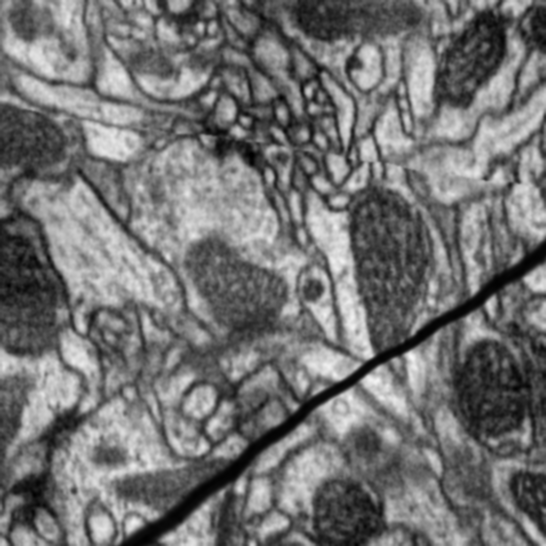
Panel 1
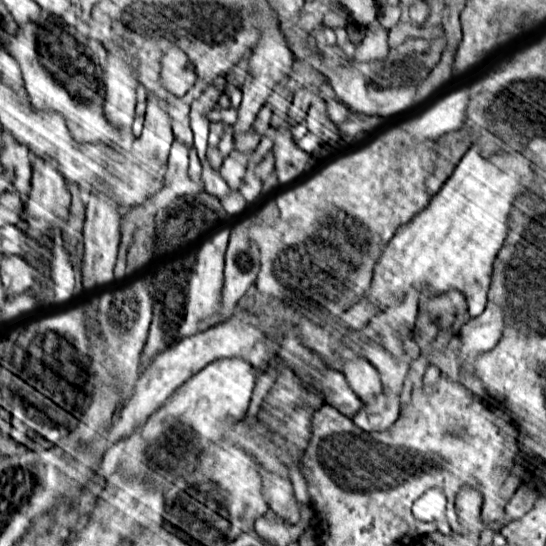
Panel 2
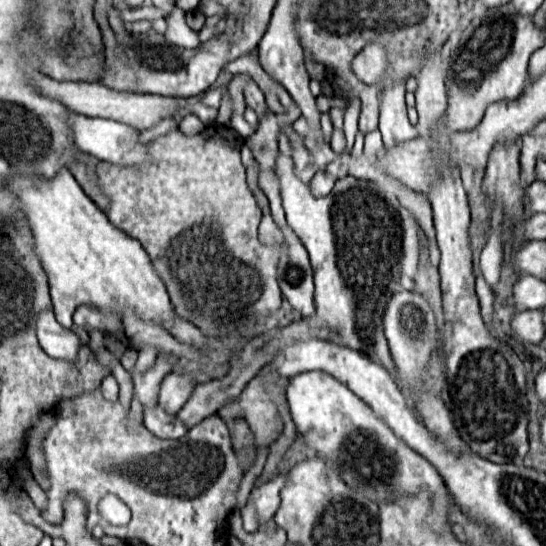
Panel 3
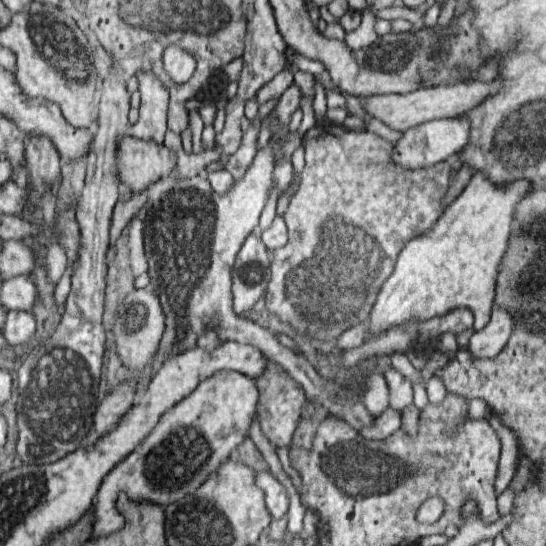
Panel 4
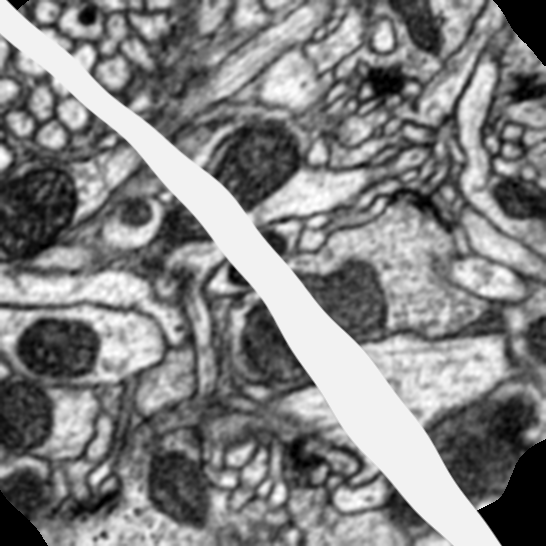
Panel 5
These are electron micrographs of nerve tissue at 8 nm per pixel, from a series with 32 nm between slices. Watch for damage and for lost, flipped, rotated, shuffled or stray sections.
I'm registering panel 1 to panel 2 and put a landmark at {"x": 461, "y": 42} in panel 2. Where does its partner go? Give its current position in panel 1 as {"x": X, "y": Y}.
{"x": 84, "y": 23}

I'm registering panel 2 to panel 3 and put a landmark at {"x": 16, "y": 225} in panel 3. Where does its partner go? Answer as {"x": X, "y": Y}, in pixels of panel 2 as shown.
{"x": 522, "y": 210}

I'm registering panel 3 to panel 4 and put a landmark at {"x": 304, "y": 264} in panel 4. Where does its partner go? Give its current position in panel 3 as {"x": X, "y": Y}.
{"x": 241, "y": 264}

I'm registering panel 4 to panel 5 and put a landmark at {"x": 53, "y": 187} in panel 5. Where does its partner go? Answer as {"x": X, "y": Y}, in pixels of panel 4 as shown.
{"x": 58, "y": 366}

